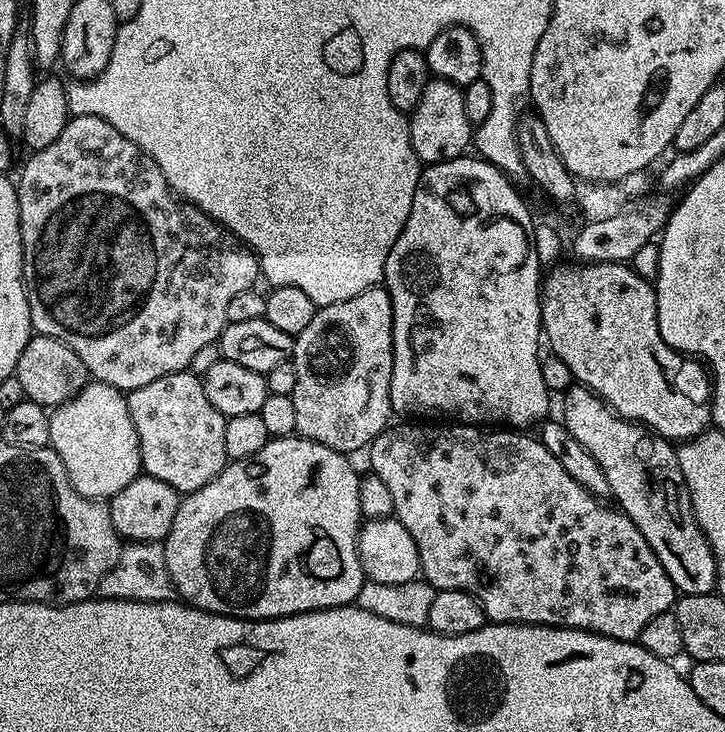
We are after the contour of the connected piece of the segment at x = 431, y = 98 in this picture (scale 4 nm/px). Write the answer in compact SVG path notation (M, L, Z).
M441 78L429 79L422 98L418 98L416 107L410 113L410 138L412 149L416 152L421 165L441 164L465 155L469 151L474 125L466 116L466 102L461 85Z

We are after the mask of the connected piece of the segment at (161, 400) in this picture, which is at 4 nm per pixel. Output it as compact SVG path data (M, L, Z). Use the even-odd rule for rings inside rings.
M191 370L171 372L127 393L130 418L140 443L140 466L147 475L187 494L206 486L221 470L226 454L225 416L206 398L203 379Z

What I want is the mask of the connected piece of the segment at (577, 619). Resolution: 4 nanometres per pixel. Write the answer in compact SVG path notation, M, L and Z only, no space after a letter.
M400 422L395 426L389 426L384 431L377 434L376 439L372 441L367 449L366 455L370 463L371 471L378 474L378 478L382 478L382 482L386 482L386 487L390 490L390 498L394 498L394 515L396 519L402 522L402 526L406 526L406 530L410 530L410 538L414 538L414 546L418 546L418 558L420 559L420 570L423 579L427 580L433 588L439 590L464 590L476 596L484 607L484 612L488 616L489 621L497 624L550 624L562 628L583 628L590 632L596 632L600 636L609 636L621 642L627 640L635 641L642 634L642 626L646 626L646 622L650 622L650 618L658 618L658 614L673 611L674 605L678 599L676 587L672 584L672 579L666 574L666 570L662 570L662 566L658 562L658 558L654 554L654 550L650 550L650 546L646 542L639 530L634 526L634 522L628 516L619 510L610 512L603 508L601 501L597 497L590 495L589 492L581 486L574 478L570 478L570 474L566 474L566 470L562 470L562 462L558 462L558 458L554 458L554 454L550 454L550 450L546 450L546 446L540 443L539 439L532 434L521 434L516 430L481 430L479 427L471 424L453 423L451 426L440 426L444 428L423 428L420 422Z

